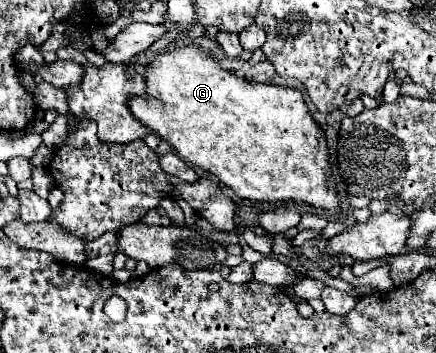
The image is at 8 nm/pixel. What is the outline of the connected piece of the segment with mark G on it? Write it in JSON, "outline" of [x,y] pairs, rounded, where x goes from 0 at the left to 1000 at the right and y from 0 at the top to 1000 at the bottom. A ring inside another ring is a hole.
{"outline":[[[447,127],[411,133],[365,156],[337,184],[337,275],[296,286],[296,309],[351,377],[374,388],[438,467],[489,490],[507,518],[530,530],[544,558],[589,575],[695,569],[722,592],[778,609],[778,552],[755,530],[759,456],[750,388],[736,354],[713,331],[690,258],[548,224],[502,190],[470,144]]]}

